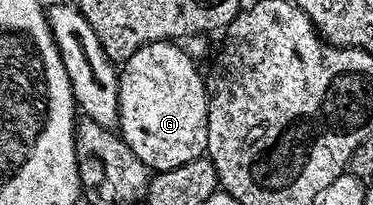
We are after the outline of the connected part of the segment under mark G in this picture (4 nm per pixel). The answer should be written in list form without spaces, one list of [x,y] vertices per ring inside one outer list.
[[[177,41],[149,42],[141,46],[131,58],[121,63],[118,76],[118,125],[120,136],[136,152],[136,156],[151,171],[180,168],[188,160],[196,160],[206,153],[208,140],[208,108],[206,107],[206,84],[198,75],[195,59],[190,57]]]

